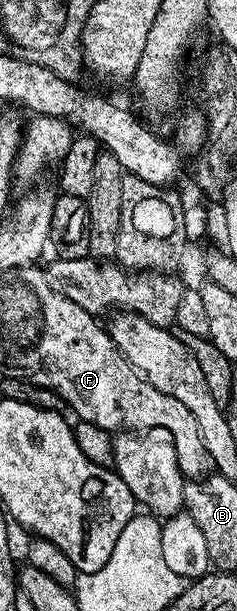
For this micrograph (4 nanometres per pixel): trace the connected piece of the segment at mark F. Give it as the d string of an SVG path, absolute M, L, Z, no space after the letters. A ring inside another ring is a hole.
M45 271L38 276L34 274L34 292L36 290L42 290L42 294L38 298L42 302L44 316L46 316L46 332L44 332L44 342L42 342L42 348L40 348L40 356L48 364L40 370L40 381L46 380L46 376L48 376L48 380L50 378L66 380L66 392L60 390L60 386L51 386L51 389L56 390L56 394L60 394L68 408L70 404L71 410L78 415L77 419L79 421L87 420L107 430L145 430L149 427L164 427L175 440L175 450L178 452L178 462L181 464L183 473L198 472L205 464L208 464L206 447L200 434L200 426L196 426L196 414L192 414L192 410L188 410L188 406L184 406L184 402L176 402L176 398L156 390L156 386L149 384L146 377L137 368L131 366L120 349L114 345L114 339L110 337L109 331L103 325L101 328L97 324L99 321L95 318L95 315L90 314L88 310L82 309L76 302L72 302L72 299L59 291ZM74 342L82 342L84 350L72 350L70 346ZM90 346L92 346L92 358L88 356L88 358L78 360L78 352L80 354L90 354Z

